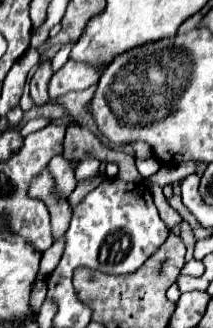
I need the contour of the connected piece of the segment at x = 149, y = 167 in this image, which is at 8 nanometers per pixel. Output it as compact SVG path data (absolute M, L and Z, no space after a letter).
M153 157L147 159L135 158L135 162L142 177L149 177L155 174L160 168L160 163Z

